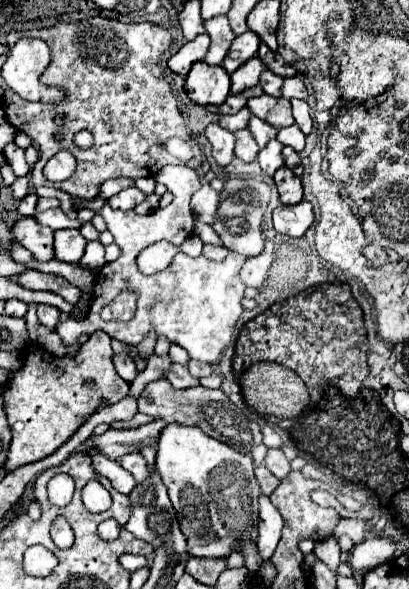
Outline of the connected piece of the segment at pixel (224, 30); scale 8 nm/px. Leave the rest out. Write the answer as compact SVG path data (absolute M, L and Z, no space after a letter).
M216 16L216 18L206 20L206 32L212 38L212 44L210 44L210 50L204 58L204 62L206 64L222 64L224 56L230 50L232 40L236 38L236 34L232 32L232 28L228 24L228 18L226 16Z

